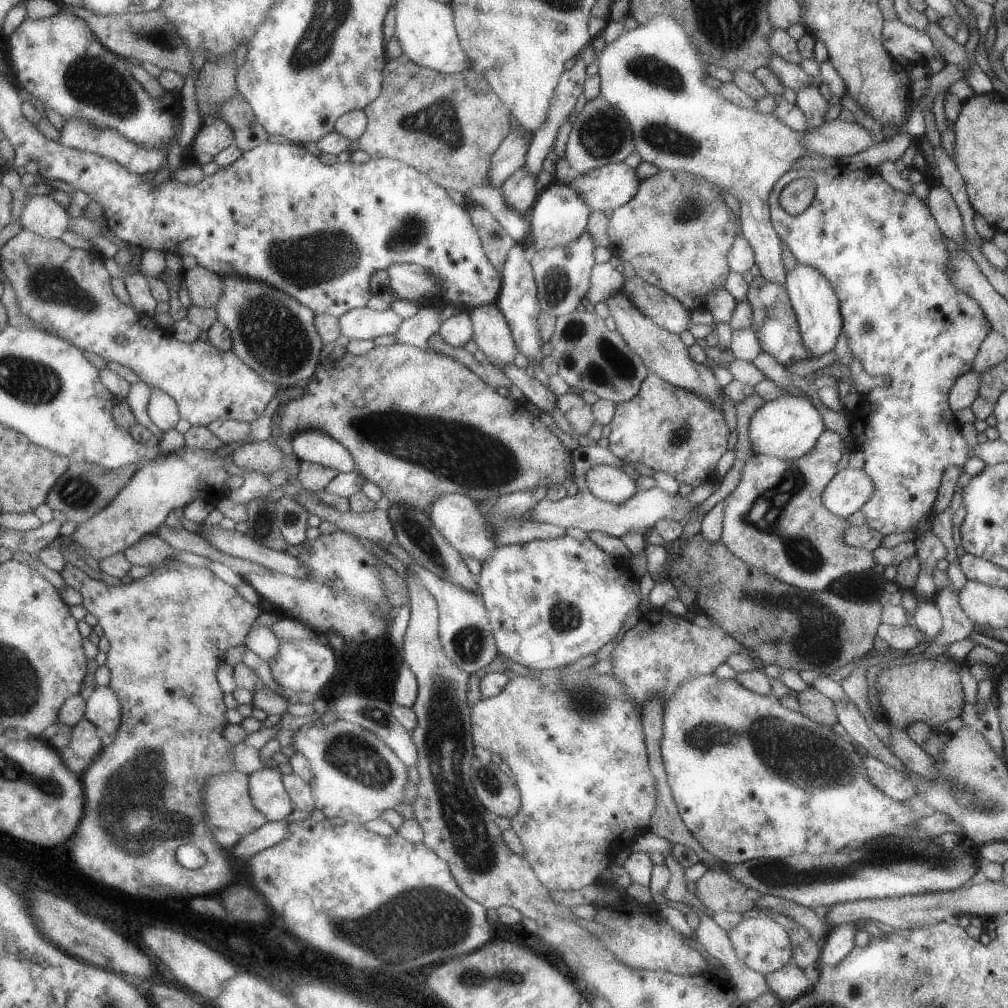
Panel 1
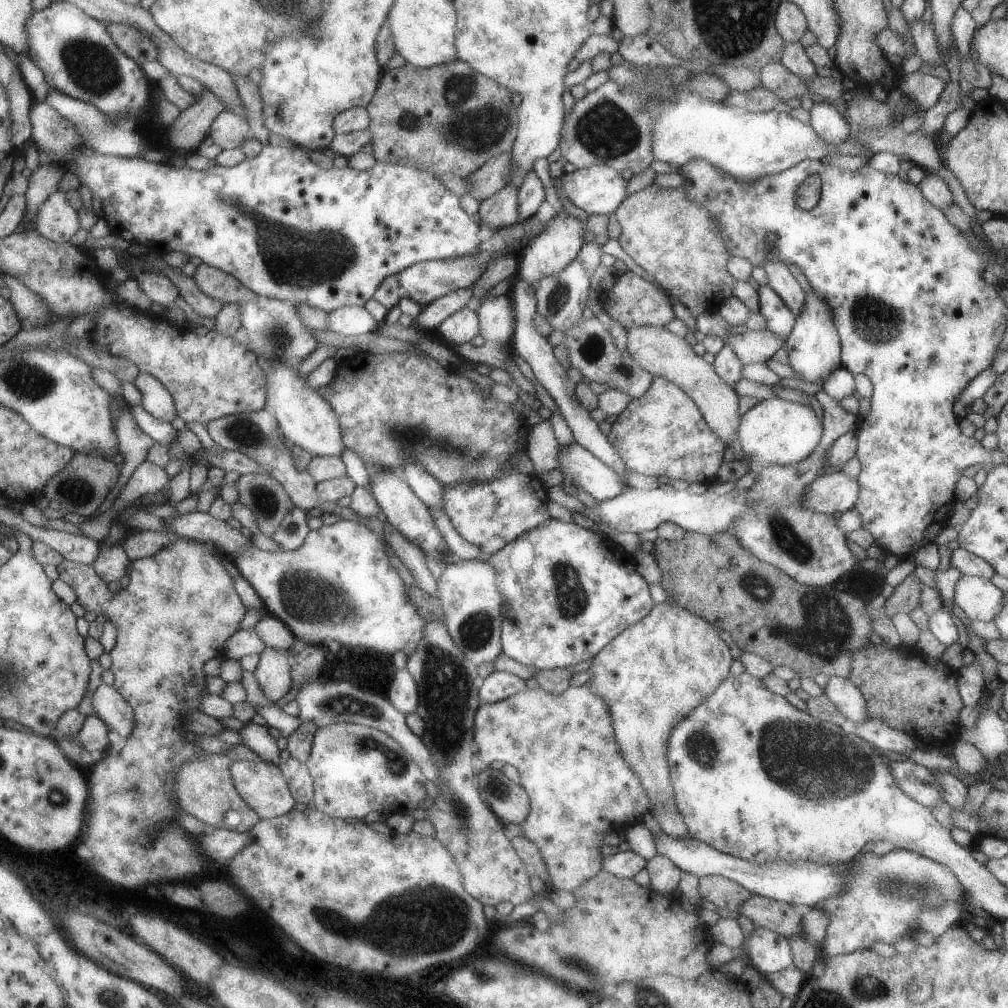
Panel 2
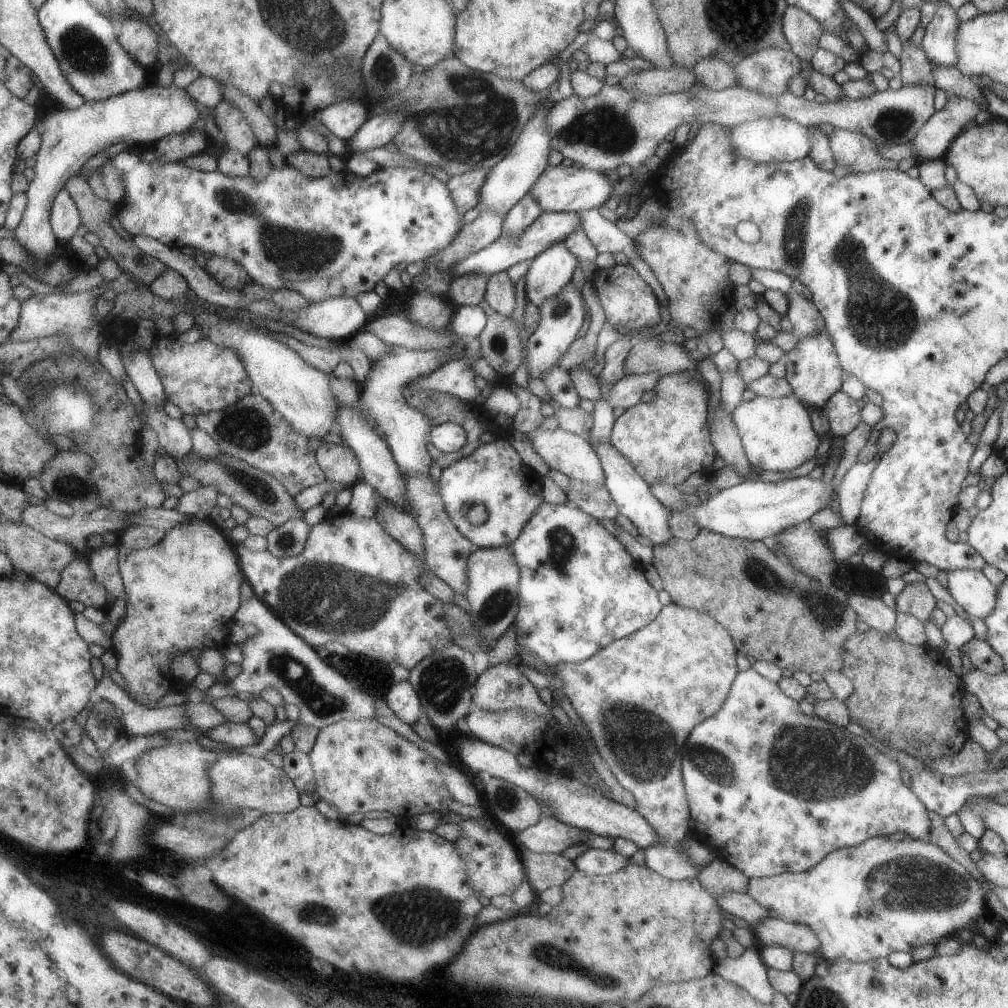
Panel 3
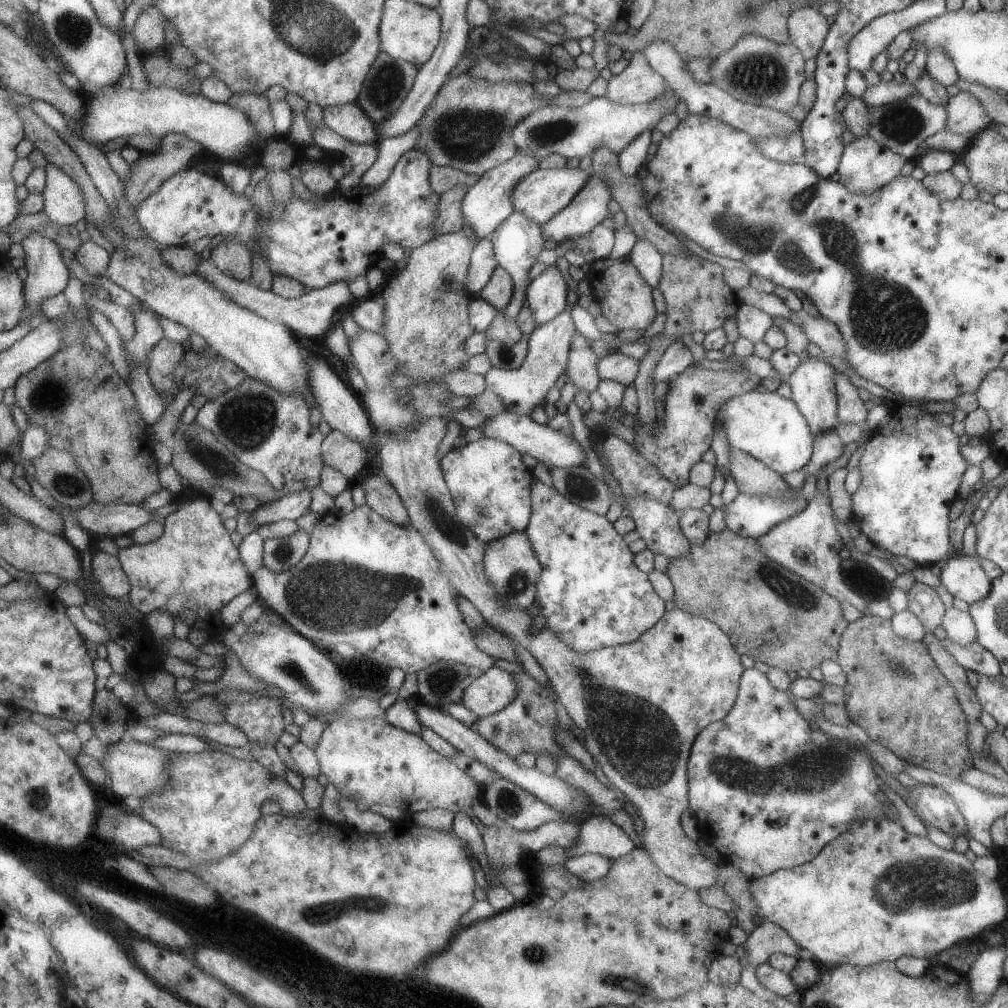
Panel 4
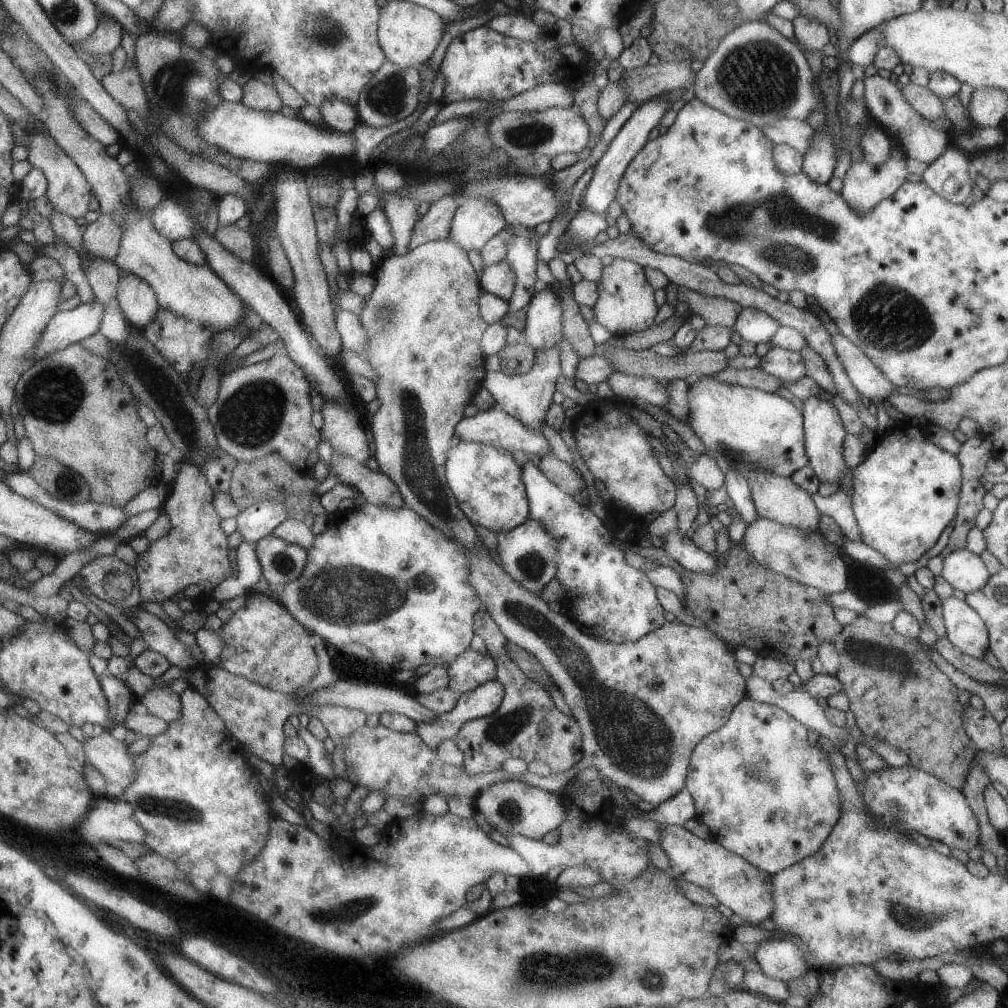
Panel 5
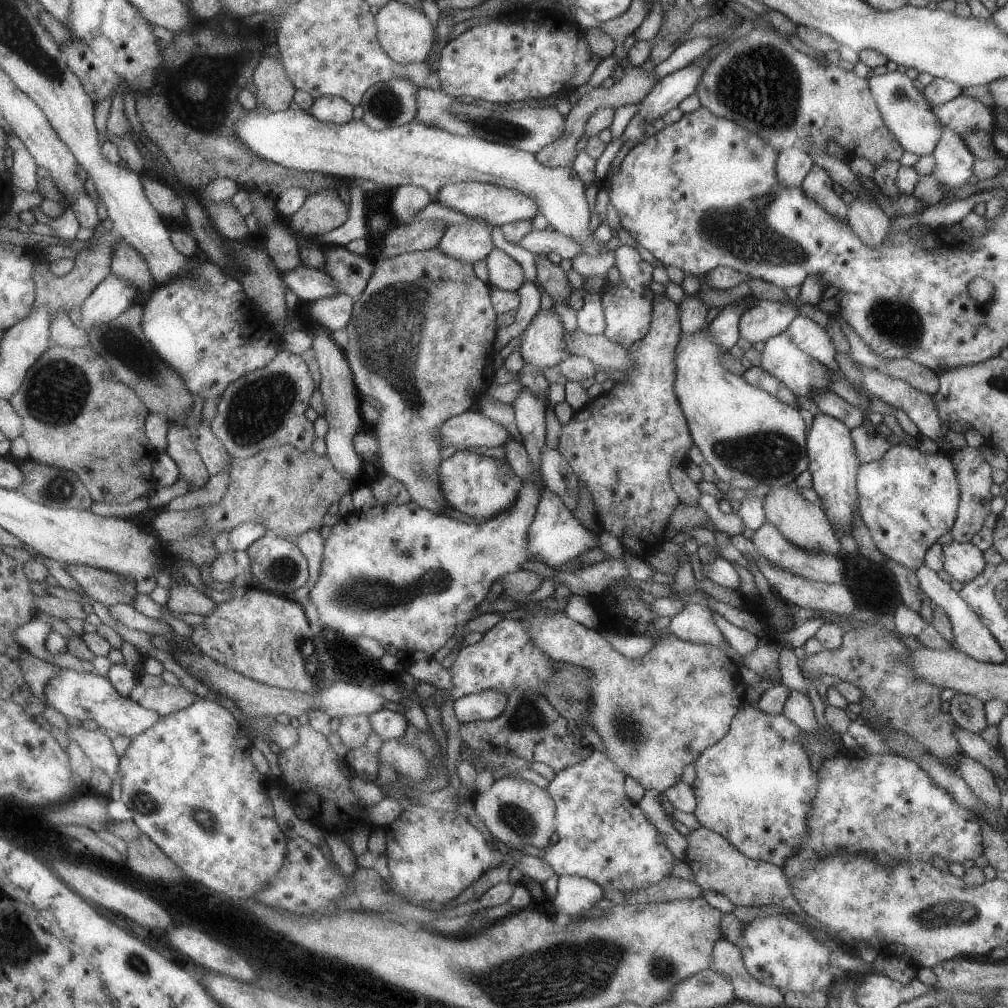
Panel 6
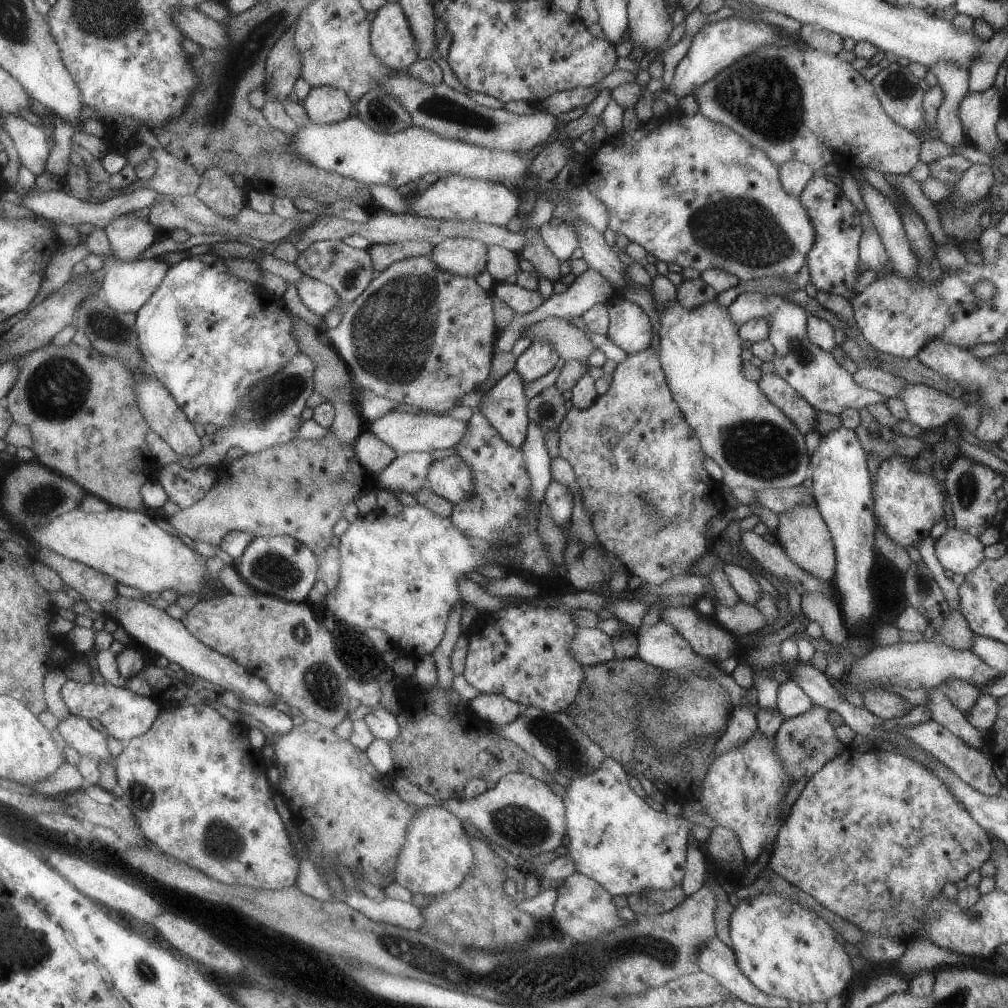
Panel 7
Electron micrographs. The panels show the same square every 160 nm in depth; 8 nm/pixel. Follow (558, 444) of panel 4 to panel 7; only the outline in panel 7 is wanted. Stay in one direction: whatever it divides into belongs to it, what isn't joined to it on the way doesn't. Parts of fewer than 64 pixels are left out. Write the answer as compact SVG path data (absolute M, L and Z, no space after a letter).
M395 411L380 416L374 422L365 423L365 430L376 434L384 444L388 444L399 456L409 452L432 453L433 450L452 448L466 436L467 428L467 422L456 420L450 416L428 413L406 414L406 412Z

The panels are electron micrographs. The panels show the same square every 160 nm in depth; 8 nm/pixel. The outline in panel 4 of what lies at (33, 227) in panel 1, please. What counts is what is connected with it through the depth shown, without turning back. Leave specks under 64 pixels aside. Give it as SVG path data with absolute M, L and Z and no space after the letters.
M49 163L46 167L48 174L48 181L46 189L44 190L44 196L47 200L47 207L45 211L50 216L50 219L61 226L76 225L80 220L87 218L87 198L85 190L82 185L66 172L61 166L54 163Z

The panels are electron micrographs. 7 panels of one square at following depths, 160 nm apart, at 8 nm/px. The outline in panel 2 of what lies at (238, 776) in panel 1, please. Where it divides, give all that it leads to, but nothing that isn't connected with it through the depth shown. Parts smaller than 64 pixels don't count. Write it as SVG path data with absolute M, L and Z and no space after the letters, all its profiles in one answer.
M210 753L193 761L188 761L181 771L177 772L175 796L179 800L178 805L186 812L202 820L205 823L211 824L213 827L236 829L241 833L250 833L252 828L263 821L263 816L252 808L242 793L238 790L232 772L235 760L223 753Z

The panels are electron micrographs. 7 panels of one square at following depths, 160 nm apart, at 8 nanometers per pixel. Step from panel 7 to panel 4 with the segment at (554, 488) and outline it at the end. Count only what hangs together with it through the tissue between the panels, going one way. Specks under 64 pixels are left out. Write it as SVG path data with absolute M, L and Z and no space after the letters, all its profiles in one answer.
M526 531L515 532L489 542L485 548L484 564L486 574L494 587L496 596L508 606L516 605L528 610L535 602L542 565L534 552Z

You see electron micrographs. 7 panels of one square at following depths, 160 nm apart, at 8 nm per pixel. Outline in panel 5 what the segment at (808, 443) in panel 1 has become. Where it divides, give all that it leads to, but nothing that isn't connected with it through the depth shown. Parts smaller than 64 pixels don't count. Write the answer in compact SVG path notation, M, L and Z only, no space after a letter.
M714 375L690 379L689 424L706 448L706 455L714 459L727 472L733 468L756 468L774 473L779 477L791 477L809 462L805 447L805 432L802 411L777 393L767 393L760 389L731 385L718 380Z

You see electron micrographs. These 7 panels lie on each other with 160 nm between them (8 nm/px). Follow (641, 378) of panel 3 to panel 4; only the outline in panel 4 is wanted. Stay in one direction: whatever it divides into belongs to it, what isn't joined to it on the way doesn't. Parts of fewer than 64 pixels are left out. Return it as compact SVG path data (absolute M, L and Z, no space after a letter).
M682 340L667 346L662 358L654 369L653 380L670 380L682 373L688 366L693 364L692 352Z

